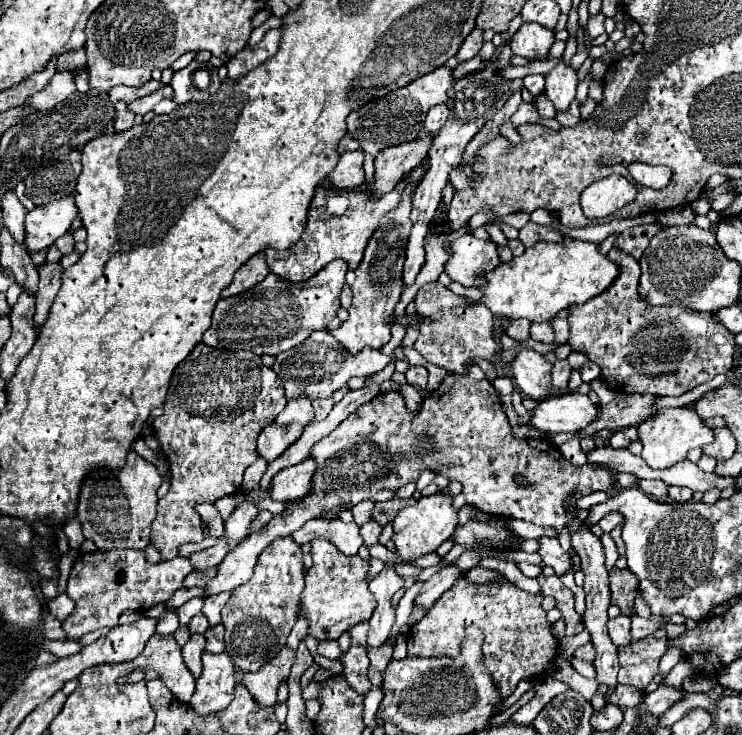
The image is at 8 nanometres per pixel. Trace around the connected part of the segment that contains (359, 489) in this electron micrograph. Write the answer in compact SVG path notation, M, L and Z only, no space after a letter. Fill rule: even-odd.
M472 365L468 373L448 375L436 391L422 399L416 411L406 407L400 391L380 393L342 421L328 437L318 441L310 451L310 459L316 461L310 493L296 503L288 503L286 511L274 515L266 527L252 533L238 549L230 551L218 565L216 575L206 581L206 595L232 591L246 583L252 577L258 555L276 537L290 535L306 521L324 517L326 513L352 511L354 505L372 499L374 493L382 489L398 491L402 485L416 483L422 471L430 469L436 475L460 481L466 503L478 507L482 513L530 521L540 527L552 527L558 533L564 529L570 531L572 547L582 559L586 591L584 625L596 647L596 681L608 689L618 685L618 653L606 629L610 589L604 549L600 539L590 531L588 523L578 519L580 509L576 507L578 499L594 491L614 495L616 479L612 471L602 465L586 463L582 467L574 467L548 439L516 439L506 413L502 411L500 395L478 365ZM520 477L524 477L530 485L520 485Z

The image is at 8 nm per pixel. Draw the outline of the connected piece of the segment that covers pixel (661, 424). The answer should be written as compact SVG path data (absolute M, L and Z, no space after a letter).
M678 407L678 409L664 409L658 415L654 415L650 421L642 421L638 425L638 437L644 445L642 459L652 469L666 469L686 459L688 451L694 447L702 447L704 443L712 443L714 435L712 429L702 425L702 419L692 407Z

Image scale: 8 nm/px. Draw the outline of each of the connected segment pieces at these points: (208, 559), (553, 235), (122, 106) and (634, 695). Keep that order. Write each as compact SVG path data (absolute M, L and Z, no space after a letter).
M220 541L218 545L214 545L214 547L210 547L210 549L204 549L204 551L200 551L200 553L190 555L188 559L190 559L190 563L194 565L196 571L204 571L204 569L210 569L210 567L216 567L218 561L222 561L222 557L224 557L226 553L228 553L228 549L226 549L224 541Z
M528 221L522 229L520 229L520 237L518 237L526 247L534 247L538 241L562 241L562 235L558 231L554 231L548 225L536 225L532 221Z
M118 101L116 105L116 123L114 123L114 129L116 131L126 131L134 125L134 113L128 109L128 103L126 101Z
M618 685L614 691L610 691L608 703L618 705L620 709L630 709L630 707L636 707L638 701L642 701L642 695L644 693L632 685Z

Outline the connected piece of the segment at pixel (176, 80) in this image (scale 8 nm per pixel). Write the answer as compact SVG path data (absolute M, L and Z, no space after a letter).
M192 61L190 65L186 65L184 69L176 71L174 77L172 77L172 89L174 89L174 101L178 105L182 103L188 103L188 101L206 101L210 95L214 95L218 89L220 89L220 79L216 75L214 69L210 69L210 87L208 89L198 89L194 85L194 73L198 69L202 69L204 65L198 63L198 61Z

